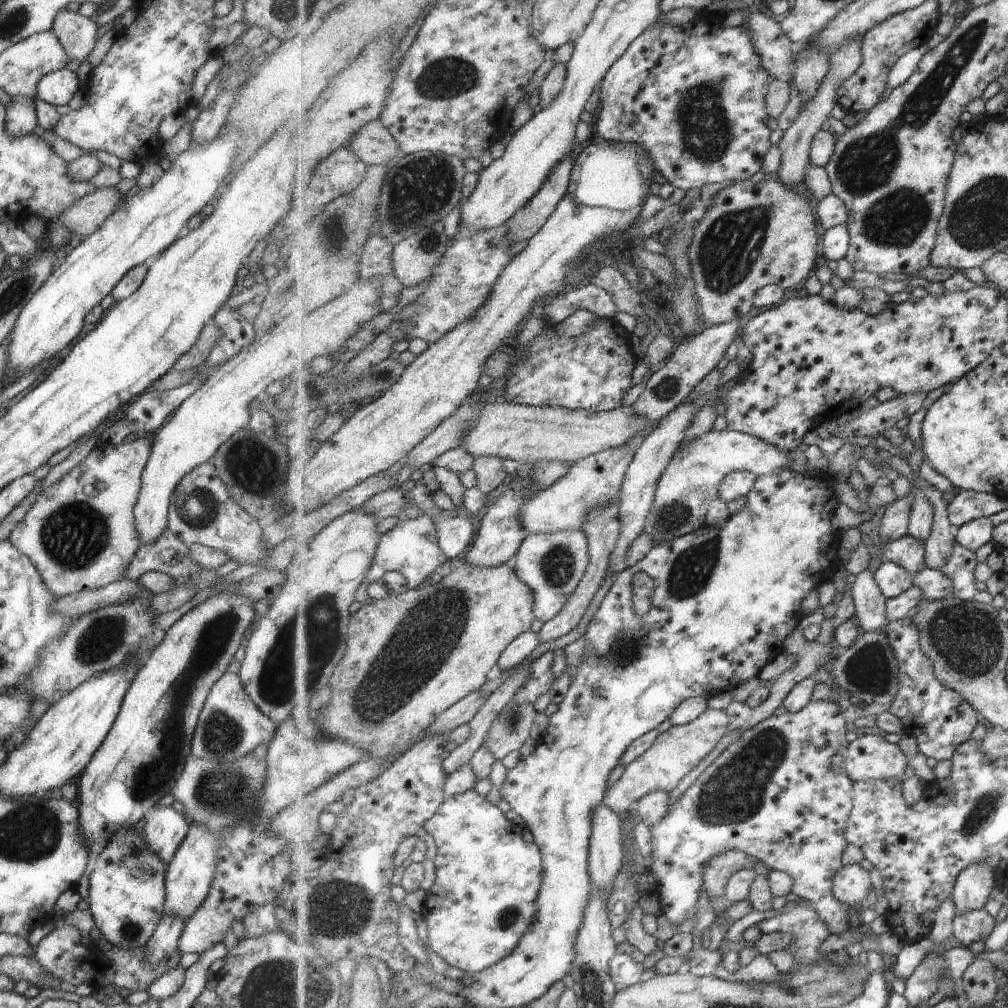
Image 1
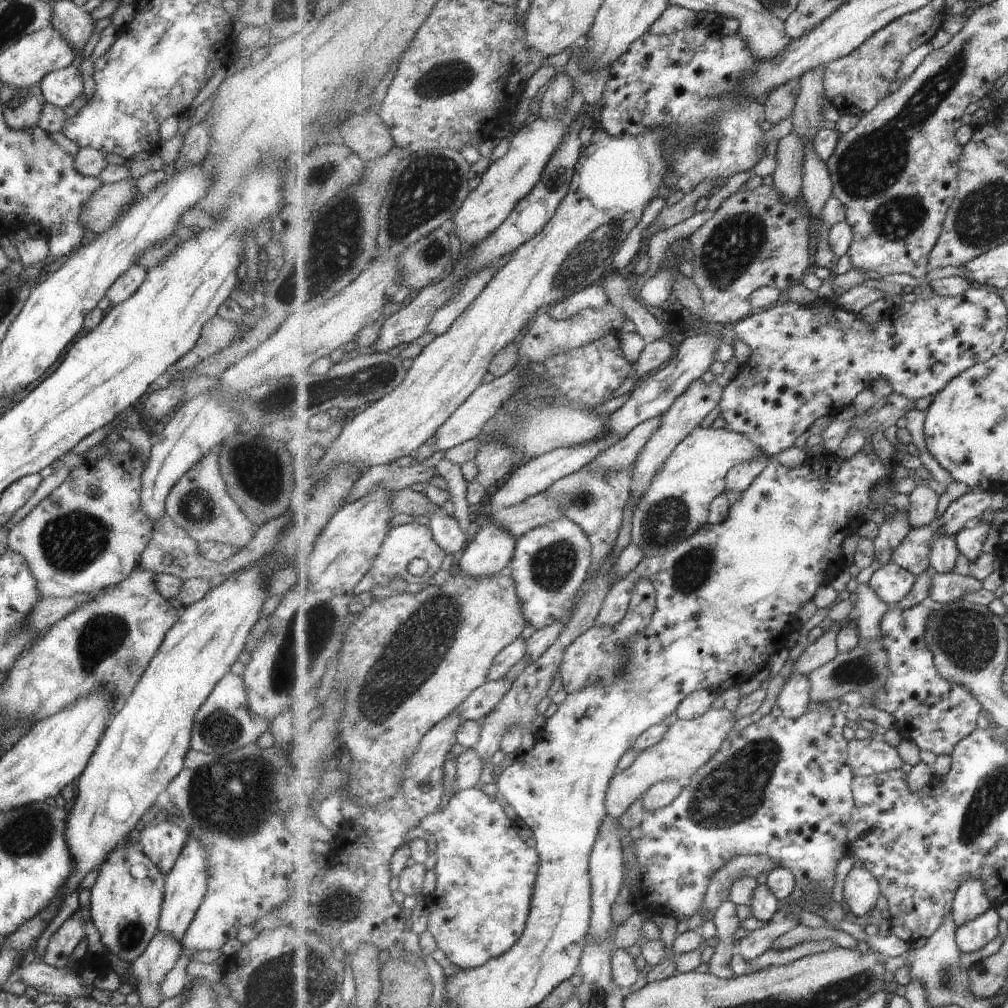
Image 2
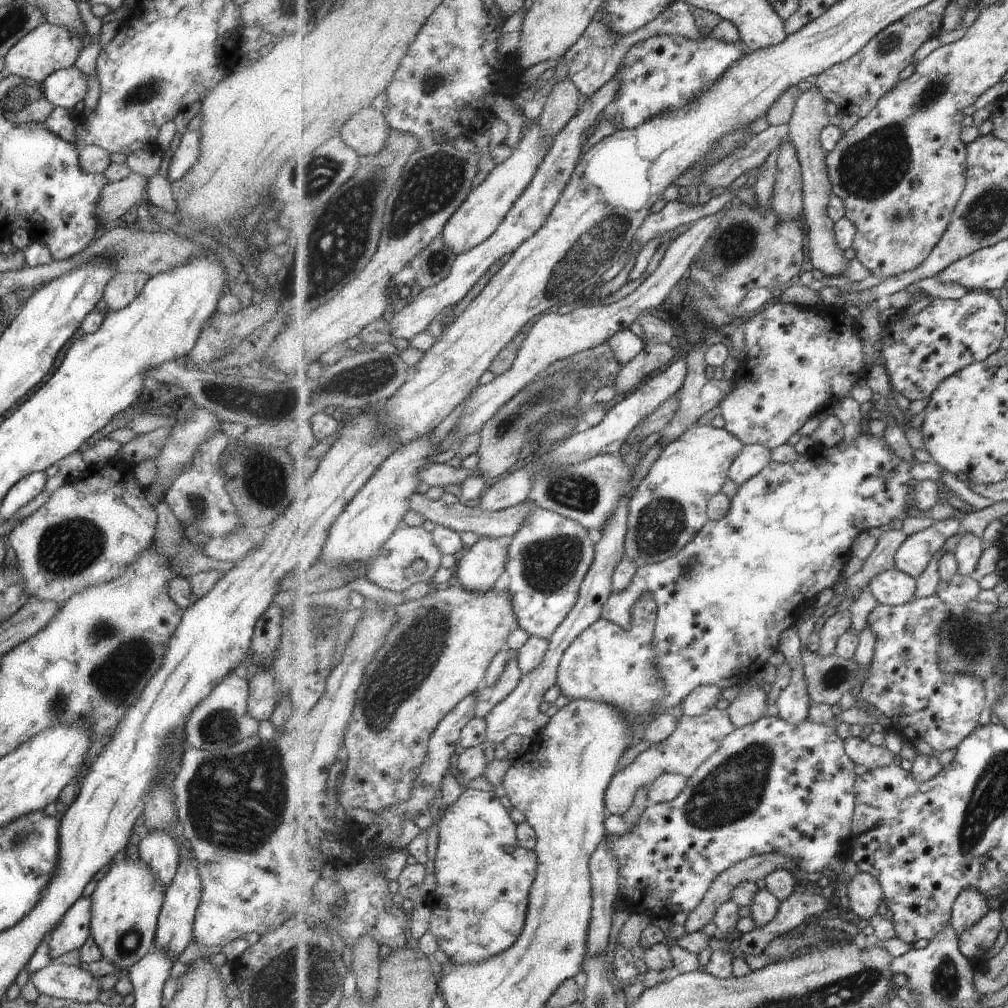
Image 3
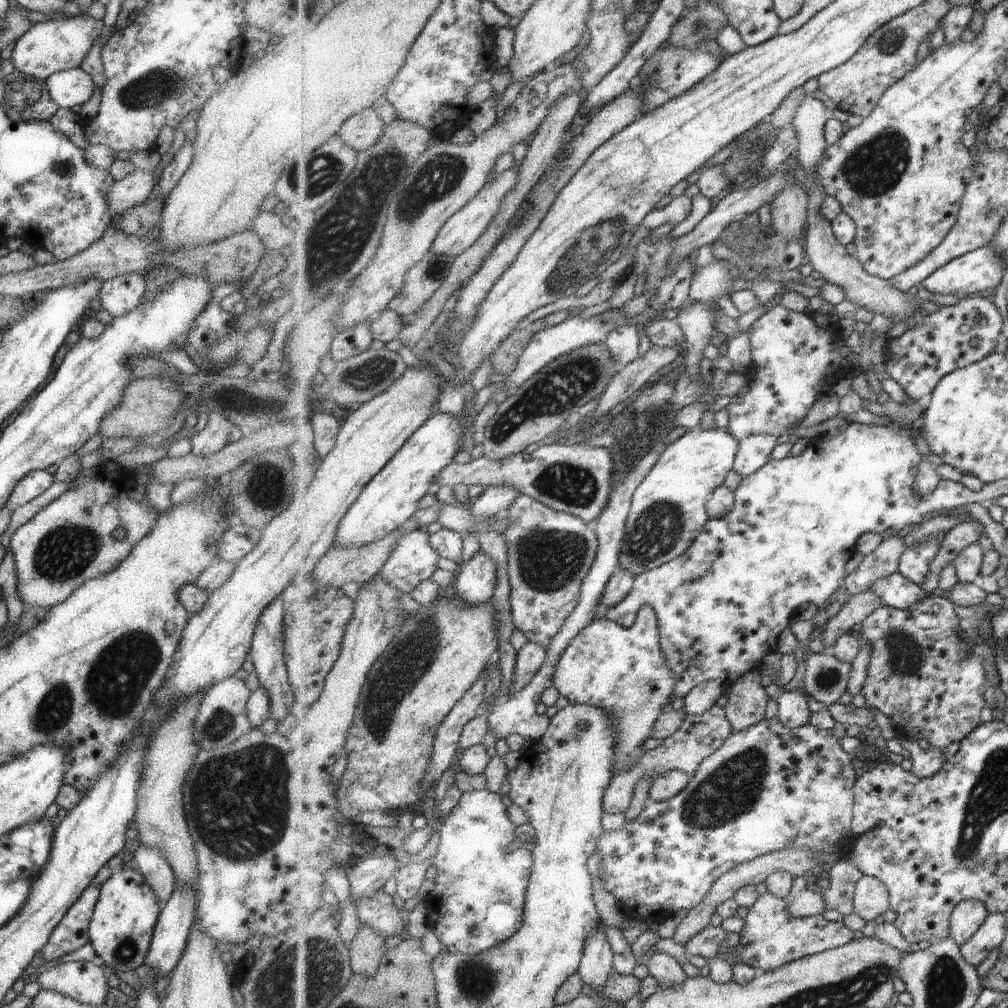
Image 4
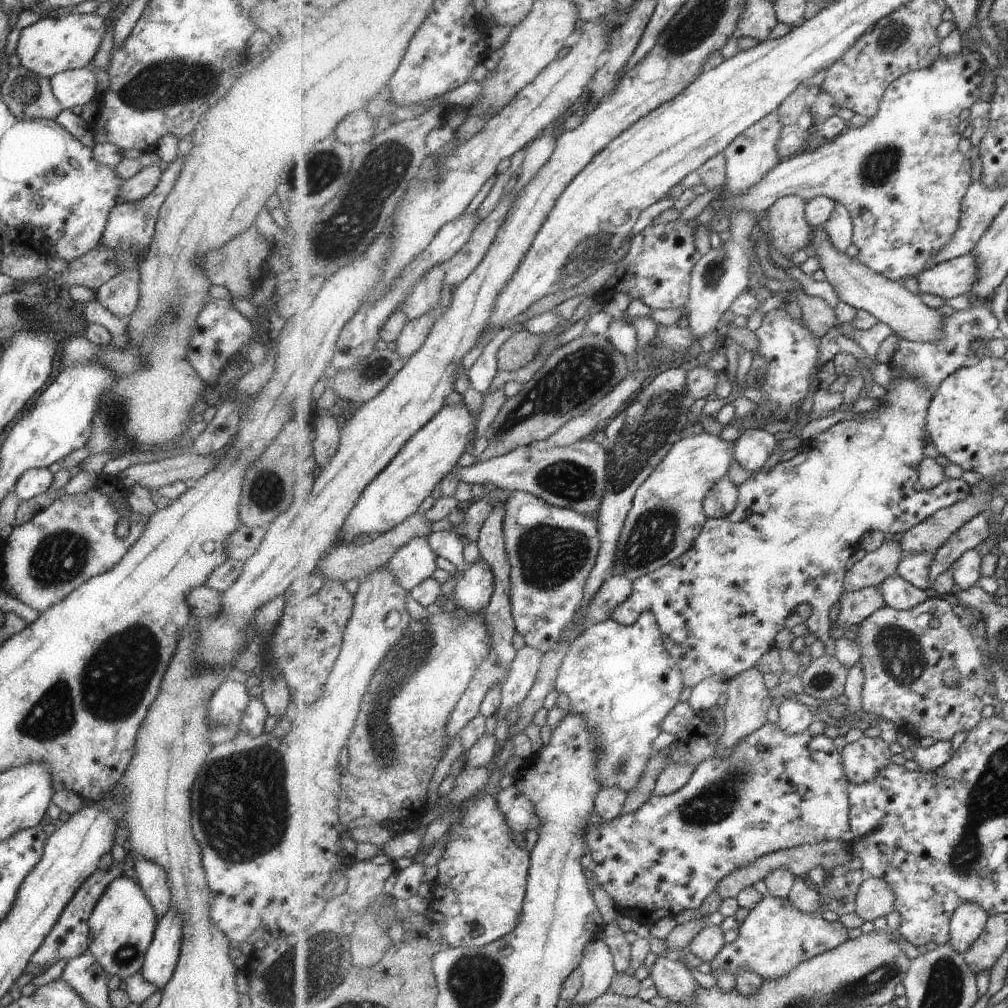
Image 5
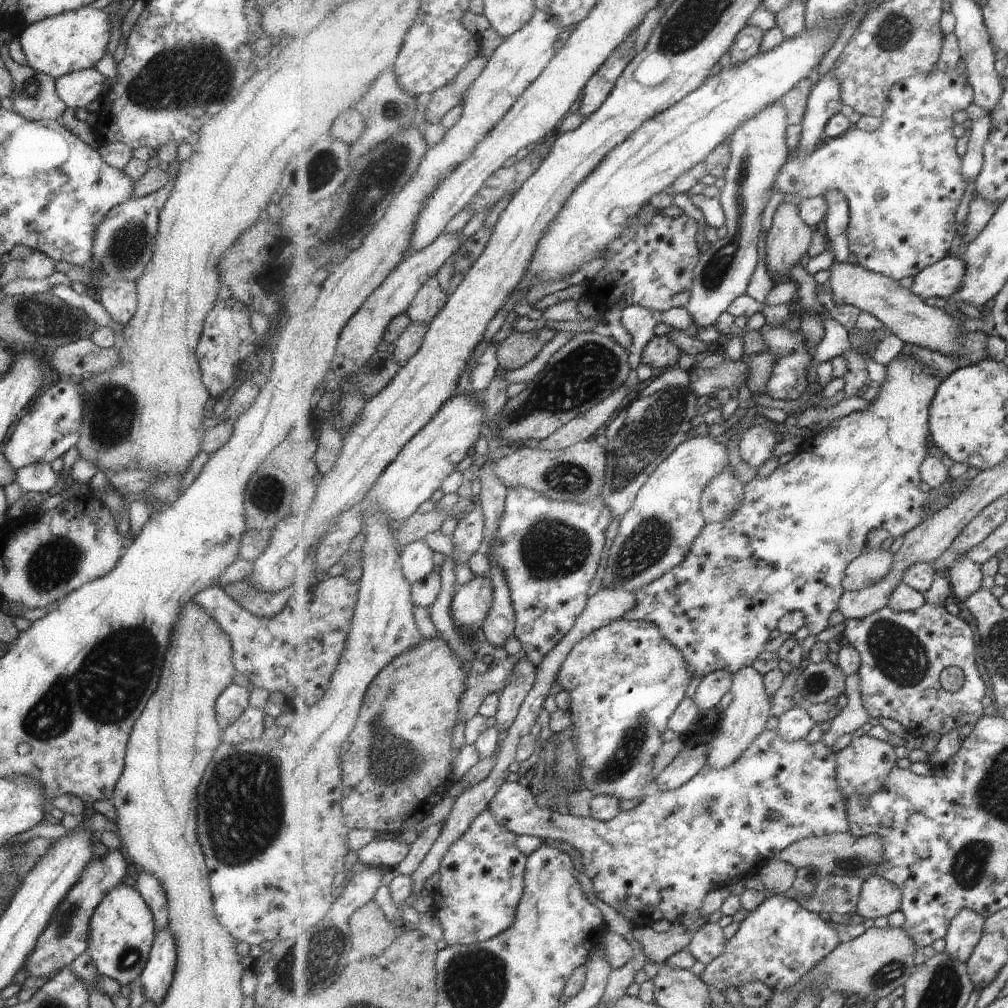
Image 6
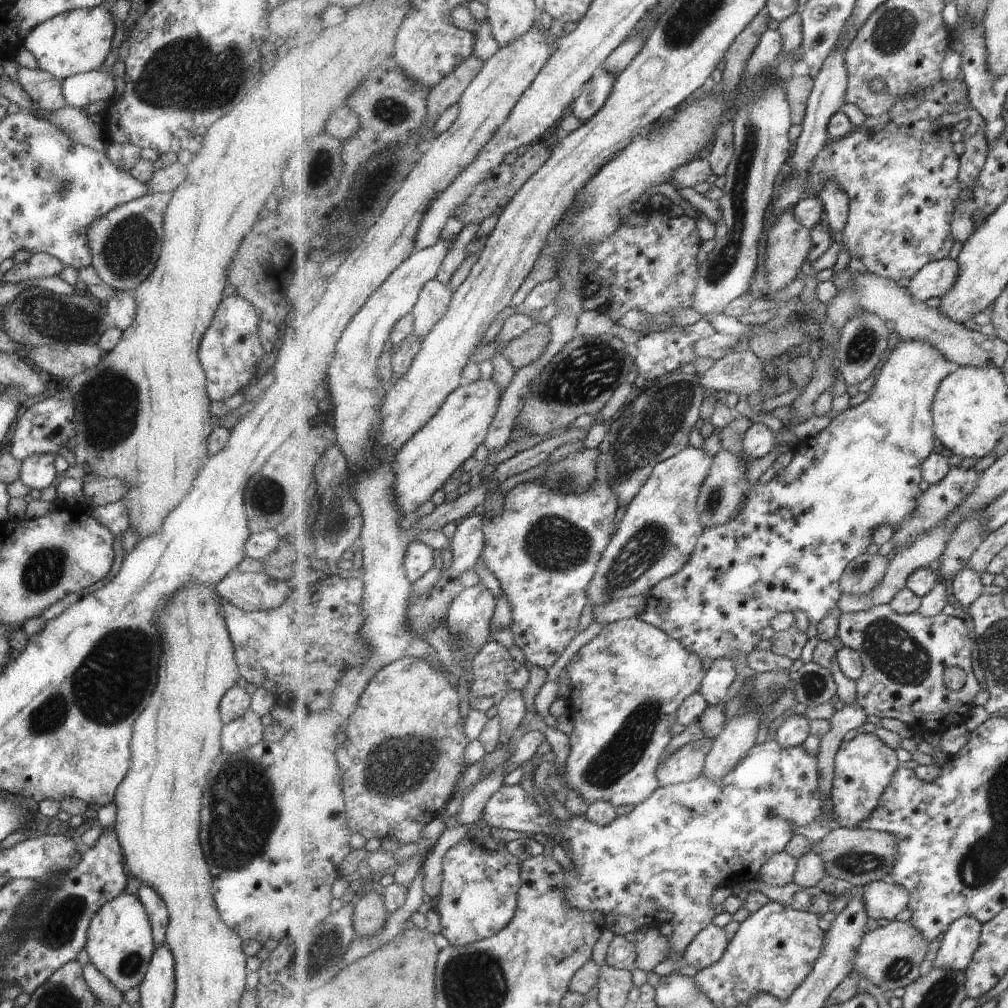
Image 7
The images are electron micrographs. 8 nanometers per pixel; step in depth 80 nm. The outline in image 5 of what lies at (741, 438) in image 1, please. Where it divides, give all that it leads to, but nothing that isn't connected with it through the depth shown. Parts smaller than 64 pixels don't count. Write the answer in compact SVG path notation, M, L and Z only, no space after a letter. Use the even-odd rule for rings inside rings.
M701 433L691 438L675 442L667 457L655 468L651 477L635 494L632 512L626 519L618 544L616 564L612 575L622 575L633 583L651 572L683 557L693 548L697 534L706 526L708 517L704 510L707 494L710 494L717 482L729 477L731 464L735 461L736 442L727 442L711 434Z

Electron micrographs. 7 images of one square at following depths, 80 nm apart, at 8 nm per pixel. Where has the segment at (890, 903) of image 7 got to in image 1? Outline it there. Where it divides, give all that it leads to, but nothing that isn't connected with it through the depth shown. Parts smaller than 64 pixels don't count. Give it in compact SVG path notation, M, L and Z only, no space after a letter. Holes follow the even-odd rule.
M859 864L843 865L834 878L834 895L842 904L857 907L871 894L873 880L869 870Z

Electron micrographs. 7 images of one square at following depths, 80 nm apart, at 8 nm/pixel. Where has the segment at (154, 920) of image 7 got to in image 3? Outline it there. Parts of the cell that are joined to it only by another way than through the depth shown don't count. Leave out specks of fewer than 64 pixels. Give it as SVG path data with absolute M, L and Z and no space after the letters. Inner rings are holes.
M149 831L147 835L139 840L137 854L134 856L143 860L151 868L151 874L155 874L157 882L161 882L163 891L165 891L180 860L179 838L169 836L167 832Z

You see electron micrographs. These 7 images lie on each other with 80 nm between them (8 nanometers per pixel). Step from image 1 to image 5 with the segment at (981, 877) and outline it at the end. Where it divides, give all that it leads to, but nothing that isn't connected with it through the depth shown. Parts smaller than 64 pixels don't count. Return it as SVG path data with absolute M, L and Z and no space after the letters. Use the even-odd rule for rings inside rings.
M967 902L959 906L950 925L951 946L965 955L965 952L978 941L983 930L986 930L989 918L987 910L983 910L983 906L979 904Z

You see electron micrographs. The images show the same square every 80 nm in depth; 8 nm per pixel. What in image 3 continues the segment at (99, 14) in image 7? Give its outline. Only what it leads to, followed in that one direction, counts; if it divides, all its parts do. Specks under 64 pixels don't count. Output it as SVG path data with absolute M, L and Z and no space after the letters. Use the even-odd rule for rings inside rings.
M46 22L40 23L5 52L1 73L5 77L15 76L19 80L29 80L40 84L51 72L72 66L86 43L87 35L75 36L67 32L67 28Z

